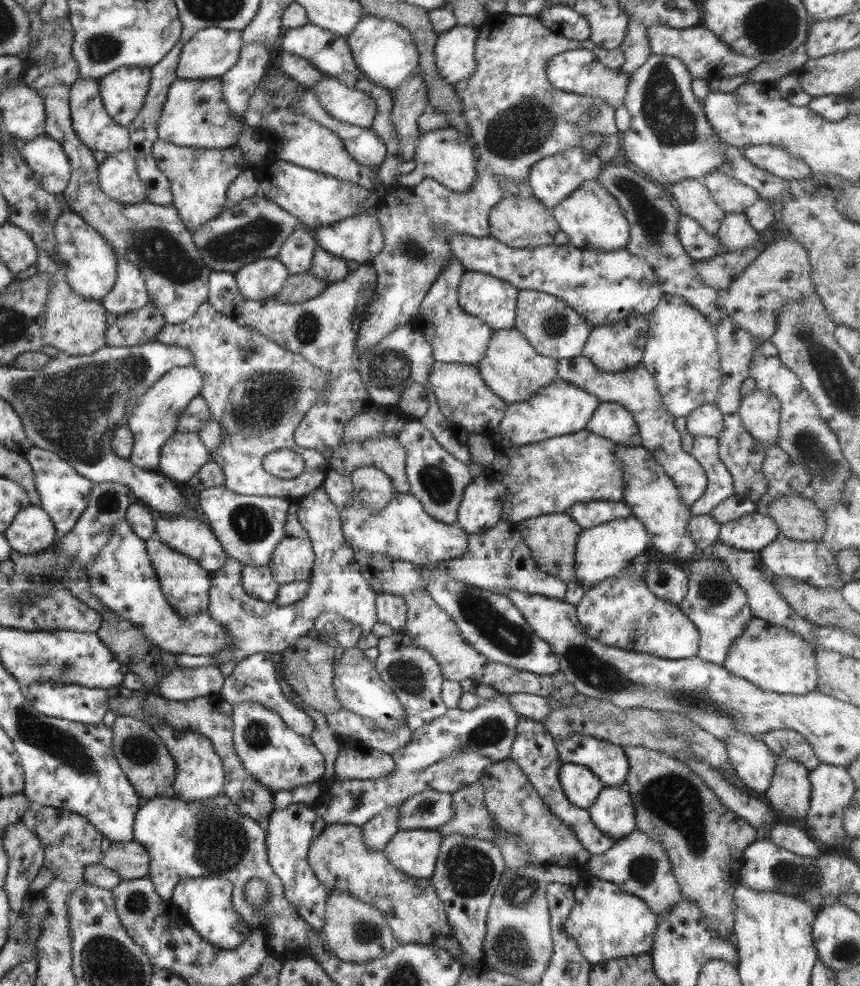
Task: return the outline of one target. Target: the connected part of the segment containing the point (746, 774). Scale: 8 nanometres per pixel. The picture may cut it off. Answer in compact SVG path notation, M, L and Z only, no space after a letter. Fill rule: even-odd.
M733 732L724 740L728 760L752 795L765 794L776 767L775 754L756 736Z

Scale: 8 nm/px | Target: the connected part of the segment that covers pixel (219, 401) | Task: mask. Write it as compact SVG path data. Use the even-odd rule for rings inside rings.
M209 303L202 304L196 315L182 324L166 324L154 341L188 349L194 359L194 367L202 375L203 385L199 395L208 405L211 420L222 425L221 443L209 450L209 460L222 467L225 476L223 484L228 490L241 495L280 497L287 500L300 500L318 488L330 470L327 460L314 449L307 449L295 443L293 437L304 415L327 392L326 376L314 364L310 364L300 354L294 354L268 340L258 332L249 330L235 322L232 316L214 309ZM278 449L292 449L305 462L303 473L296 478L281 479L272 476L263 468L263 458Z

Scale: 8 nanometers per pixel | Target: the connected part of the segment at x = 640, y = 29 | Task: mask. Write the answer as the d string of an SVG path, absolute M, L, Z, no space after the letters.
M630 19L626 29L624 40L619 49L624 53L624 64L619 68L628 76L647 62L651 55L647 37L647 26L638 19Z

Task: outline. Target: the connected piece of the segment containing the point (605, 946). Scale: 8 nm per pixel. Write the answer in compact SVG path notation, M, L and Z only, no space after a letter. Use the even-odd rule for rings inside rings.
M596 877L581 878L574 889L574 906L565 920L565 932L577 942L582 956L592 965L622 957L651 954L659 918L642 898Z

